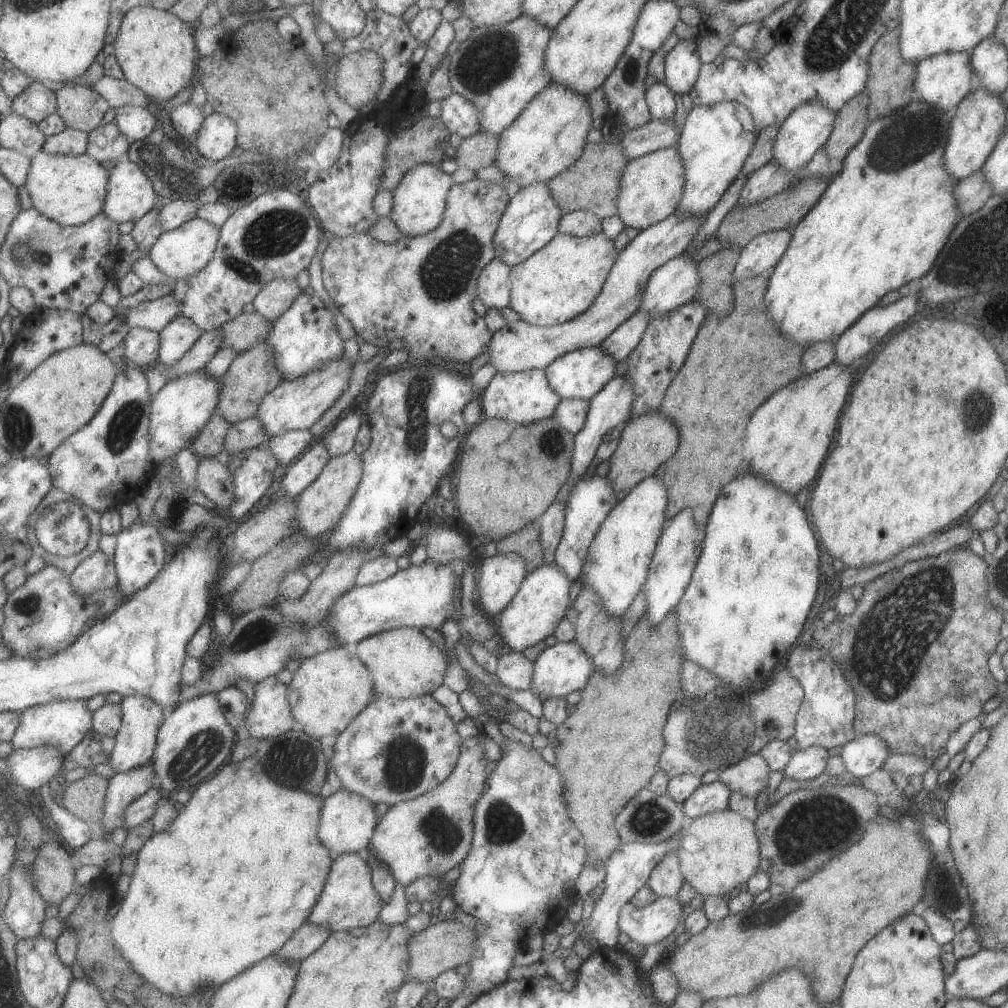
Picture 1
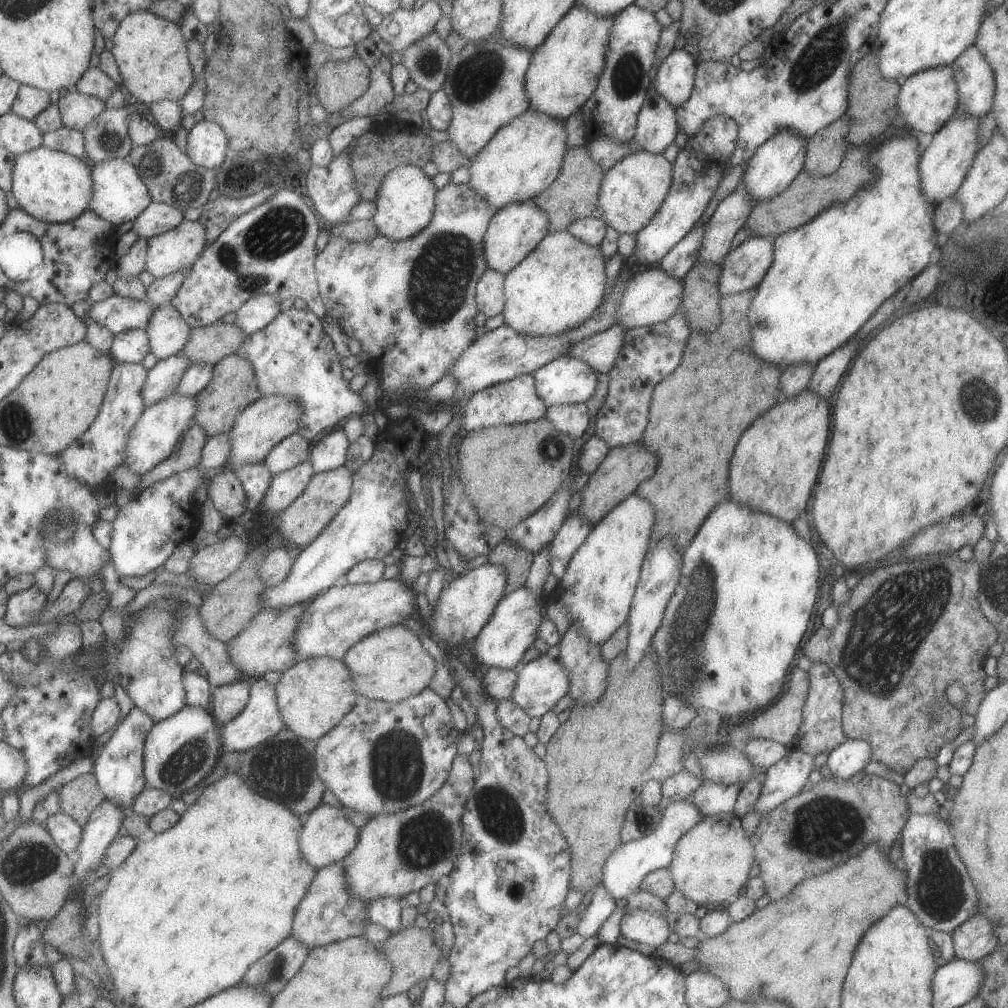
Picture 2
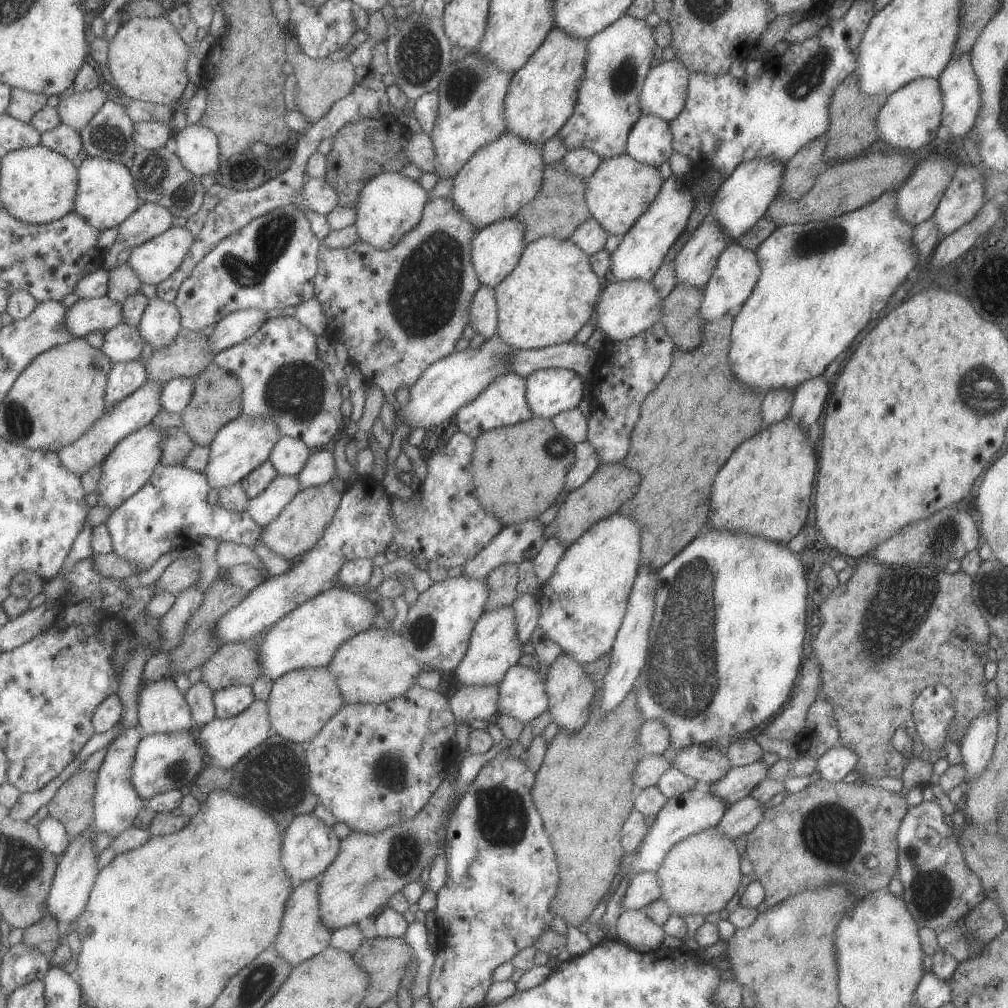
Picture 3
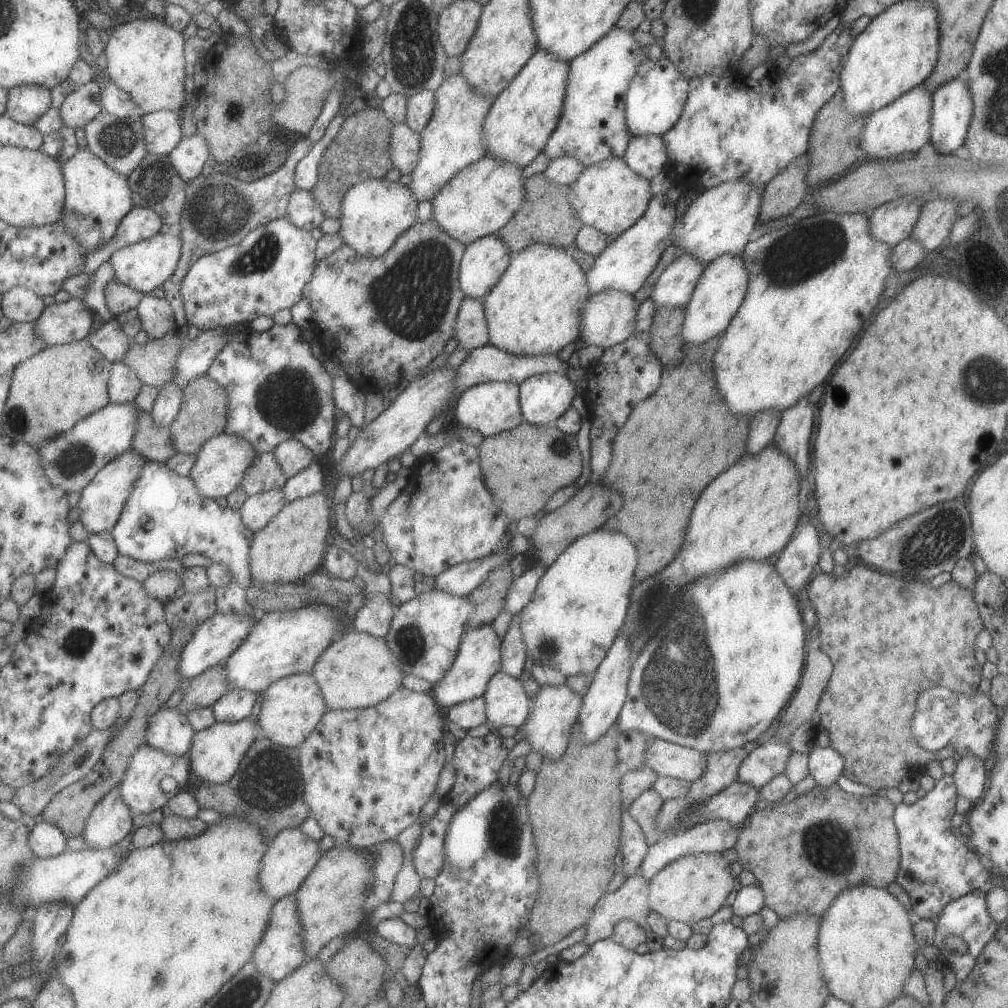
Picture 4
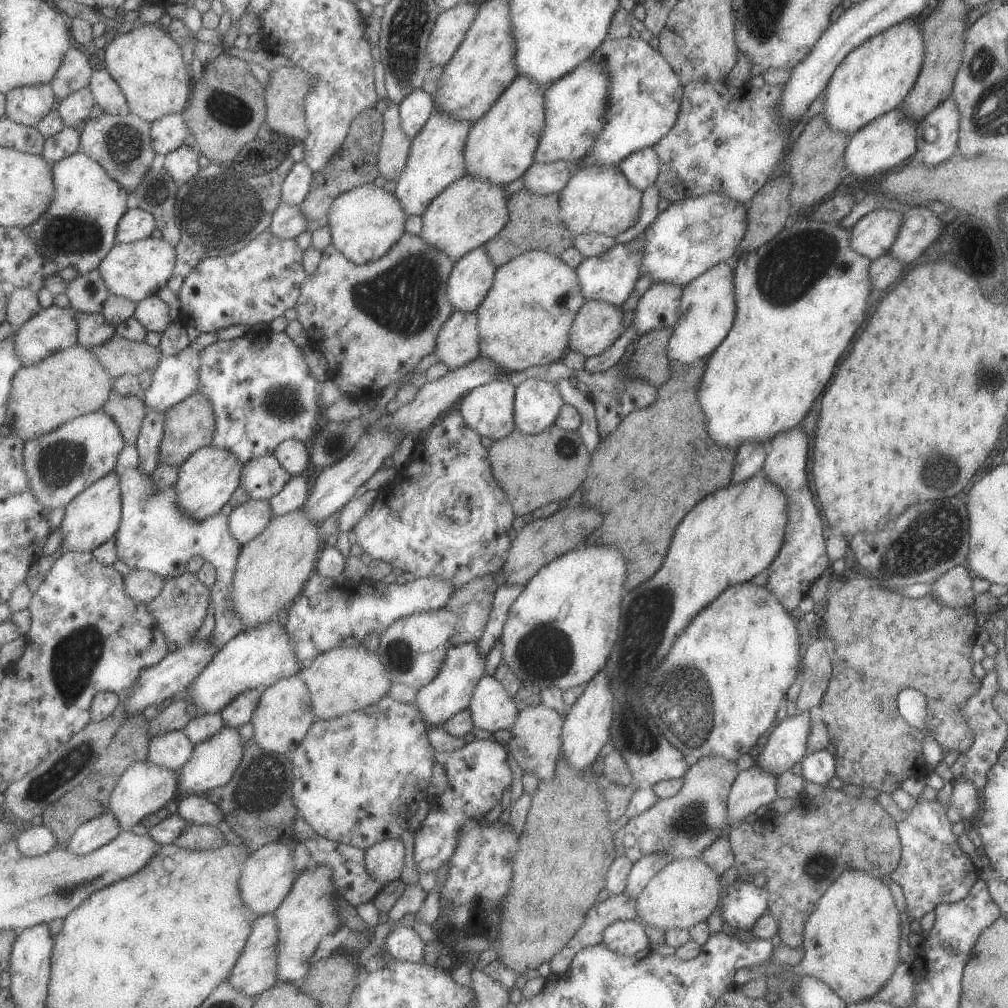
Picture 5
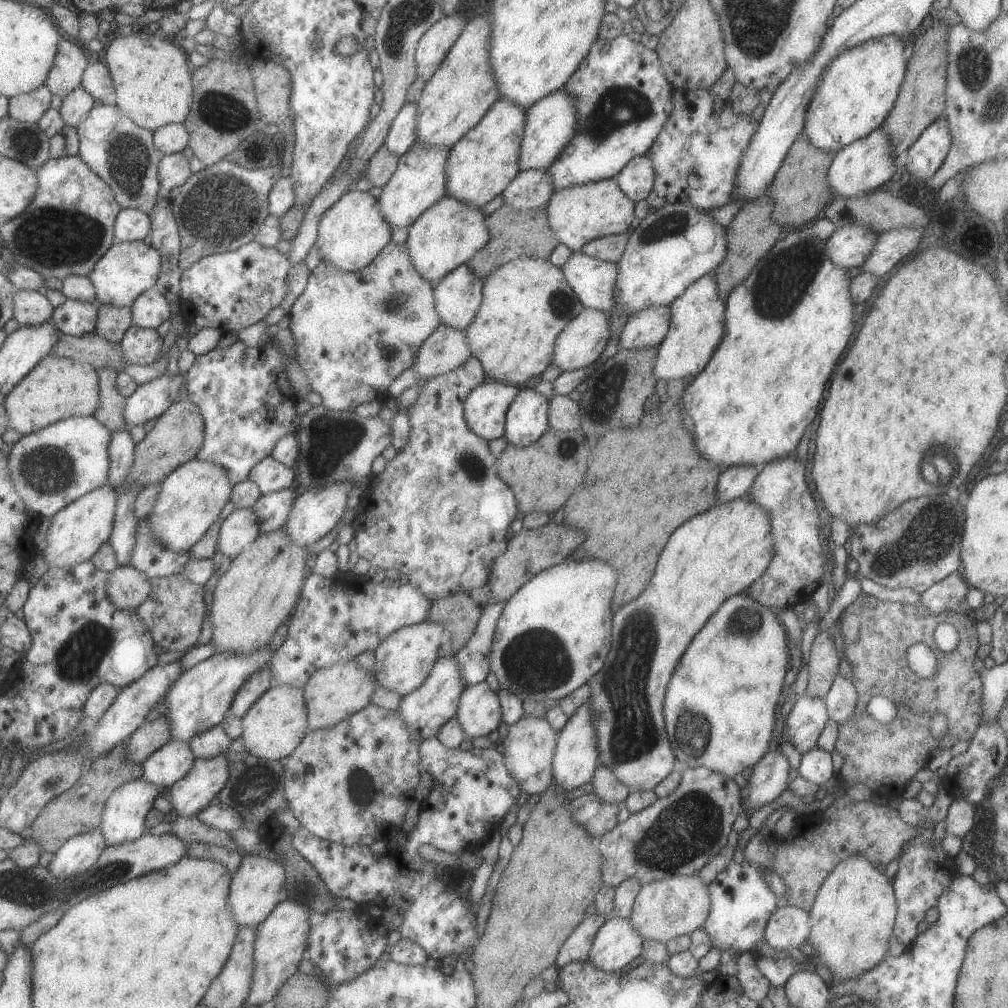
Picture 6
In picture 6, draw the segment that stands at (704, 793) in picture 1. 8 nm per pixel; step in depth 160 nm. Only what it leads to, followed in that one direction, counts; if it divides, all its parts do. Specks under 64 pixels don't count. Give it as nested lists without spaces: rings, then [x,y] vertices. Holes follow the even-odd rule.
[[[805,694],[787,705],[782,713],[781,741],[788,740],[799,754],[814,748],[828,719],[824,700]]]

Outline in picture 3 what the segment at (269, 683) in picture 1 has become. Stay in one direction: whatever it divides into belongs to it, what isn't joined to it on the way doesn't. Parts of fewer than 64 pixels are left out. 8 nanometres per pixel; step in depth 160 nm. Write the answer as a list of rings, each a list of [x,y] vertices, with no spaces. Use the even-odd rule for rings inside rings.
[[[255,699],[255,702],[241,714],[233,718],[216,717],[210,723],[198,728],[198,739],[204,744],[207,763],[225,768],[233,768],[251,750],[262,745],[273,733],[268,701]]]

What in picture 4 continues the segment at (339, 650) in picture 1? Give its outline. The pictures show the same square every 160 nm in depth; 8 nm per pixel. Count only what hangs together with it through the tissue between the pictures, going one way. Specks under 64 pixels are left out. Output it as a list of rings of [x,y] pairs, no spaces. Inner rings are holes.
[[[299,673],[274,682],[263,694],[258,721],[261,734],[274,743],[298,749],[329,711],[322,688],[312,674]]]

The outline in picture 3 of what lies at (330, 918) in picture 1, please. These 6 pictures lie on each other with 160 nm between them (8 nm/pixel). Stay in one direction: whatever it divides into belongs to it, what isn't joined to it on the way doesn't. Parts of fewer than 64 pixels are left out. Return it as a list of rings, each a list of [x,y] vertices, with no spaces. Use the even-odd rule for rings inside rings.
[[[319,876],[317,879],[296,885],[286,908],[282,929],[273,944],[281,956],[284,956],[294,967],[331,946],[334,930],[322,919],[320,913],[320,905],[322,904],[320,899],[321,880],[322,876]]]

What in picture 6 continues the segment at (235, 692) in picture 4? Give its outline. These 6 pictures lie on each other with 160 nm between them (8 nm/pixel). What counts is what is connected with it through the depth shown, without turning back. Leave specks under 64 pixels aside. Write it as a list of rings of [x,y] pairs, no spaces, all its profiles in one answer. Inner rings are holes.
[[[271,665],[262,671],[255,673],[254,676],[246,682],[246,685],[239,691],[235,697],[231,712],[237,718],[242,720],[250,712],[251,707],[271,688]]]

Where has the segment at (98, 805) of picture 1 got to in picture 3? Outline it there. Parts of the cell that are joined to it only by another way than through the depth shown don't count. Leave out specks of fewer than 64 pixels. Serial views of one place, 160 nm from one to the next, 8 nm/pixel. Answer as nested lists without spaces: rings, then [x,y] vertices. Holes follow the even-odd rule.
[[[77,771],[66,780],[47,805],[49,816],[65,824],[71,838],[95,826],[98,772]]]

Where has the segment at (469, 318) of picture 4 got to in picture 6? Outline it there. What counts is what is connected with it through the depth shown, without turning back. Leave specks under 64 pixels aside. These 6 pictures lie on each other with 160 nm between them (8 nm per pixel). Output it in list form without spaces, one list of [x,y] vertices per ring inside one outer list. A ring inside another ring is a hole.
[[[440,324],[419,351],[414,368],[421,378],[432,380],[434,376],[457,369],[471,356],[465,330]]]

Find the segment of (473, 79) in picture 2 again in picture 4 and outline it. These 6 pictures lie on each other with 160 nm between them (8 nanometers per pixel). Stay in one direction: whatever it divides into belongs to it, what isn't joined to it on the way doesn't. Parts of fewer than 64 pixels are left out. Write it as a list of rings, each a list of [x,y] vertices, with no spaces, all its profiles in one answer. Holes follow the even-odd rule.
[[[461,73],[447,77],[435,91],[434,117],[422,132],[421,160],[408,185],[419,200],[432,200],[458,170],[478,161],[486,152],[483,126],[494,97],[476,93]]]

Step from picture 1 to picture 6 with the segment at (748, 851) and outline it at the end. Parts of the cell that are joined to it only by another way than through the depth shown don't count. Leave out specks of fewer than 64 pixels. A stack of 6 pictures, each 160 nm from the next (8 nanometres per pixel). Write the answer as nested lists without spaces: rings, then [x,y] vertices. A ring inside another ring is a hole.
[[[698,874],[673,875],[640,886],[628,921],[642,939],[665,944],[669,939],[689,935],[701,927],[709,909],[708,888]]]

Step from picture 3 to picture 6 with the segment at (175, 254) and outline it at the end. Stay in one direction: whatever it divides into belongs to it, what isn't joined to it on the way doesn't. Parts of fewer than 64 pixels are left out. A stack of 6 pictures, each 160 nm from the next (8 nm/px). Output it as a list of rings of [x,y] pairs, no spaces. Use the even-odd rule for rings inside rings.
[[[120,241],[115,243],[95,265],[90,274],[98,296],[98,304],[114,304],[120,307],[132,307],[134,302],[146,290],[158,283],[162,273],[163,255],[158,248],[145,241]]]

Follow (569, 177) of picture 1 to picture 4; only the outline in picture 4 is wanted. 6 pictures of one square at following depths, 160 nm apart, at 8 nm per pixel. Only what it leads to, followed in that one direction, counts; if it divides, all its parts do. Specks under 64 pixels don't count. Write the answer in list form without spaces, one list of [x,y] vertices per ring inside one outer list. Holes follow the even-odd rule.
[[[543,173],[531,175],[524,180],[524,201],[515,214],[495,233],[507,245],[510,256],[533,243],[547,243],[551,246],[571,250],[574,238],[582,222],[571,208],[571,186],[558,185],[548,181]]]

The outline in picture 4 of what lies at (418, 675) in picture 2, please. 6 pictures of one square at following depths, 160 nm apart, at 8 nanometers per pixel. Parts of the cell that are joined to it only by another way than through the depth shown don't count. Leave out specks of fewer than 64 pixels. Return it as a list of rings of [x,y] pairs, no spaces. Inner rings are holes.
[[[355,628],[335,640],[322,654],[312,675],[322,688],[329,710],[355,710],[377,706],[401,689],[406,680],[406,674],[399,666],[397,656],[391,650],[386,637],[377,638]]]

